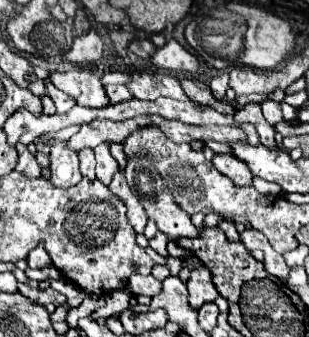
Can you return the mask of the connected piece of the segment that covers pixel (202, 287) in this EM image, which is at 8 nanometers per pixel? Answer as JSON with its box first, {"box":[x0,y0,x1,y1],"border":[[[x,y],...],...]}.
{"box":[186,267,218,309],"border":[[[204,267],[204,271],[194,271],[186,285],[188,285],[192,309],[200,309],[204,303],[216,301],[216,297],[218,297],[218,291],[216,291],[210,271],[206,267]]]}

